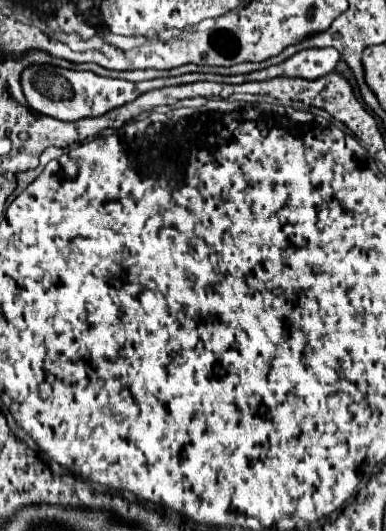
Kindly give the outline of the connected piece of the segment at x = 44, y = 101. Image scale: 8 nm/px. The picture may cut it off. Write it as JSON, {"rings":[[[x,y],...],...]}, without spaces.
{"rings":[[[29,65],[21,73],[21,87],[23,87],[25,99],[33,111],[61,119],[61,121],[97,117],[97,115],[103,115],[109,109],[125,105],[125,103],[133,101],[137,95],[141,95],[139,83],[99,77],[89,71],[71,71],[71,69],[63,69],[57,65]]]}

